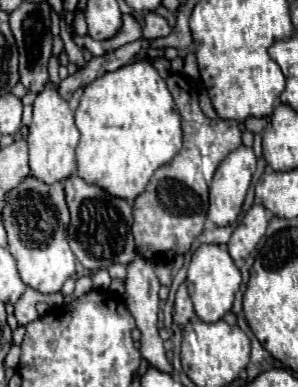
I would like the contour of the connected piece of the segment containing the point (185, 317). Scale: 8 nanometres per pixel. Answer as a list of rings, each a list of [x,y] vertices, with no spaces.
[[[184,284],[176,292],[176,304],[172,310],[172,318],[174,318],[176,326],[186,326],[194,318],[194,306],[192,306],[192,300],[190,300]]]

